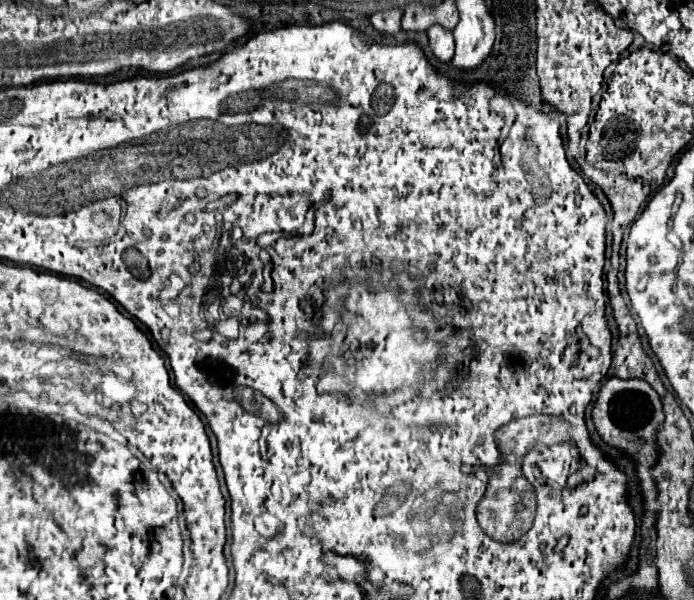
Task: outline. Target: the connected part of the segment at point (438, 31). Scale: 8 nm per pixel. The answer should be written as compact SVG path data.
M432 26L428 30L428 42L432 54L442 62L448 64L454 56L454 38L450 30L444 30L442 26Z

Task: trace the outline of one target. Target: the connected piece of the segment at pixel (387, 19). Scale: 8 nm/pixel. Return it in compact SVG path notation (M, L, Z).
M392 8L388 12L376 12L370 16L370 24L376 32L382 32L384 36L394 36L400 30L400 18L402 12L398 8Z

